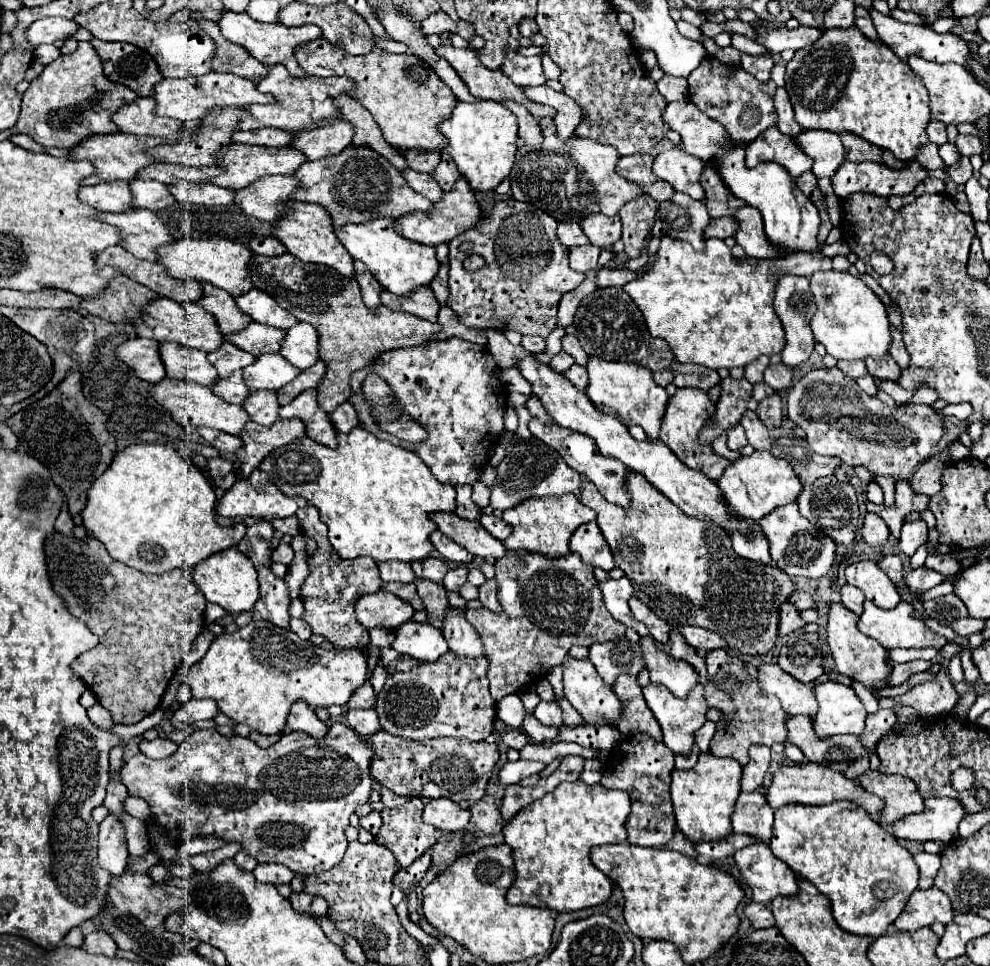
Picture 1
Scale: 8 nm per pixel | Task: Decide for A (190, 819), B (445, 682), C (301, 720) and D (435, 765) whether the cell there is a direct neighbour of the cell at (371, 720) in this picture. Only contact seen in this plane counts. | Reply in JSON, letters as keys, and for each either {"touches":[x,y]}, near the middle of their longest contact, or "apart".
{"A":{"touches":[351,727]},"B":{"touches":[377,717]},"C":"apart","D":{"touches":[373,733]}}

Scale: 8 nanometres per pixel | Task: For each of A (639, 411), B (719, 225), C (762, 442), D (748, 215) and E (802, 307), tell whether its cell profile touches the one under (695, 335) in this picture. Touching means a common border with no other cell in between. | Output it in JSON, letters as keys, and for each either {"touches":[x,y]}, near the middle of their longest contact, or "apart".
{"A":"apart","B":{"touches":[714,238]},"C":"apart","D":{"touches":[763,258]},"E":{"touches":[775,310]}}

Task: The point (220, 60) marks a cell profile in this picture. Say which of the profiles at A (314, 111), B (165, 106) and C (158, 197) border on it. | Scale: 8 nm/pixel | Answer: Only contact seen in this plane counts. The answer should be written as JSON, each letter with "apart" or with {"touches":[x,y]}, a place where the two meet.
{"A":{"touches":[264,75]},"B":{"touches":[236,74]},"C":"apart"}

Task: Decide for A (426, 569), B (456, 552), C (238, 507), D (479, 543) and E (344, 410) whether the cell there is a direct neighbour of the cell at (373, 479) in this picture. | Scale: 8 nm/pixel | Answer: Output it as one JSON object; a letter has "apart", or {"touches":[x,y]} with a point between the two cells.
{"A":{"touches":[423,558]},"B":{"touches":[431,541]},"C":{"touches":[279,488]},"D":{"touches":[438,512]},"E":{"touches":[349,432]}}

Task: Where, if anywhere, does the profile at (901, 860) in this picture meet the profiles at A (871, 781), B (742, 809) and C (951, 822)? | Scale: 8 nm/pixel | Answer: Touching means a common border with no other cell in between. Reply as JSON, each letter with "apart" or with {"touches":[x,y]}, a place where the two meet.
{"A":{"touches":[881,824]},"B":{"touches":[772,821]},"C":{"touches":[893,834]}}

